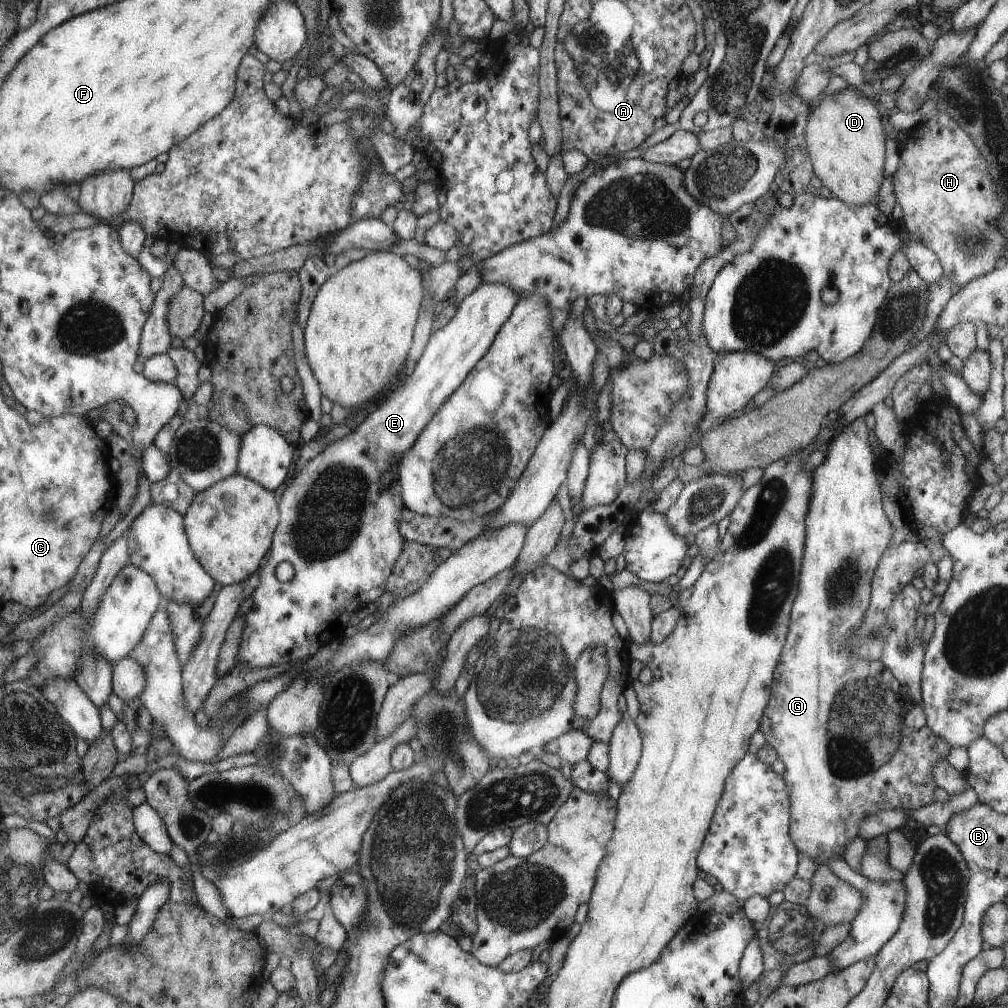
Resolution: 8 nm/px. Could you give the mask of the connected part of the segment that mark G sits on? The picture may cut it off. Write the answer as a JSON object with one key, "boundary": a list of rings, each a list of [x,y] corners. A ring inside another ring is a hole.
{"boundary":[[[857,418],[849,425],[842,428],[840,434],[834,434],[825,444],[824,458],[819,466],[812,470],[813,492],[811,502],[808,504],[808,513],[805,516],[807,525],[807,535],[805,536],[805,564],[801,564],[801,592],[797,592],[797,604],[793,604],[793,624],[789,624],[789,636],[785,638],[785,652],[781,652],[781,664],[777,664],[777,680],[773,684],[773,696],[769,696],[769,708],[765,710],[765,716],[761,716],[761,722],[767,722],[763,728],[765,741],[775,750],[776,756],[785,766],[782,776],[791,802],[791,827],[789,833],[792,841],[795,842],[797,849],[802,854],[806,854],[819,866],[827,864],[835,856],[843,858],[843,848],[847,842],[859,836],[859,824],[865,816],[877,814],[885,810],[917,810],[935,801],[936,780],[934,778],[934,768],[942,760],[946,760],[949,753],[949,744],[941,740],[939,736],[931,732],[927,726],[919,730],[909,728],[904,725],[901,719],[901,712],[909,710],[909,700],[903,702],[901,698],[901,684],[892,676],[880,660],[863,660],[863,658],[849,658],[849,652],[845,648],[847,638],[851,632],[861,624],[861,618],[867,610],[870,600],[871,580],[875,574],[875,568],[881,558],[881,554],[891,543],[893,528],[883,514],[881,508],[881,494],[879,494],[879,480],[875,476],[875,462],[871,448],[867,444],[867,426],[865,420]]]}

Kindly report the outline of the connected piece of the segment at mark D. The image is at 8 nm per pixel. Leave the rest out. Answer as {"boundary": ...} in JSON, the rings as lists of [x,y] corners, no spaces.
{"boundary":[[[850,86],[846,87],[844,91],[825,96],[806,117],[804,140],[814,176],[821,181],[822,187],[831,192],[832,197],[837,198],[843,204],[865,205],[877,194],[879,184],[883,180],[881,166],[883,166],[885,137],[876,106],[869,100],[861,98],[857,92],[853,92]]]}

